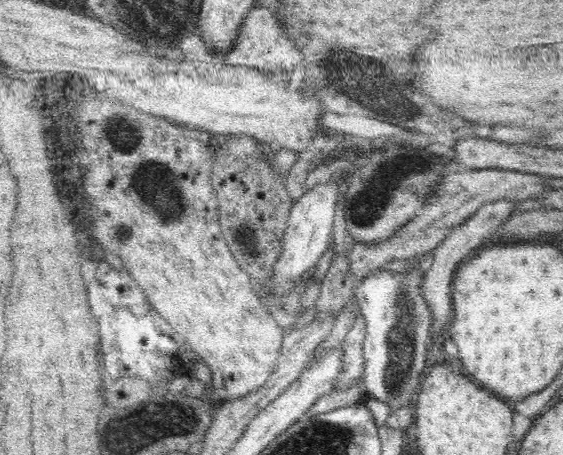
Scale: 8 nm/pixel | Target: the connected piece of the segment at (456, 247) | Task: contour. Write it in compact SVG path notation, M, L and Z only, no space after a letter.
M505 200L495 201L479 208L465 223L458 225L453 231L430 253L430 267L422 277L420 290L423 291L423 299L429 308L435 325L440 323L441 327L431 327L431 335L444 332L445 327L451 321L453 315L453 302L451 297L451 286L453 277L461 265L476 251L483 247L483 243L491 235L497 226L500 226L513 213L519 213L515 208L517 202Z

